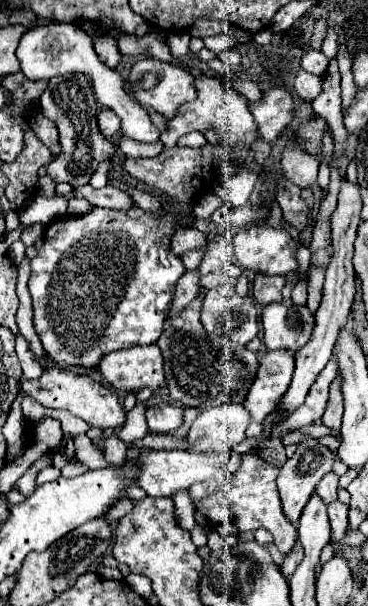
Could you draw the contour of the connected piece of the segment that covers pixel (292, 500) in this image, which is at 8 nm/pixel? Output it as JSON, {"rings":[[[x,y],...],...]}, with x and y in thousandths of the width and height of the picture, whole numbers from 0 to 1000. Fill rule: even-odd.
{"rings":[[[821,723],[810,729],[810,739],[799,746],[793,756],[783,756],[783,762],[772,766],[772,772],[761,776],[755,785],[755,809],[761,809],[761,822],[766,822],[766,838],[777,845],[777,851],[788,855],[788,861],[810,861],[821,838],[832,835],[832,828],[842,825],[859,799],[908,772],[908,746],[897,739],[886,739],[880,733],[870,733],[859,723]]]}

